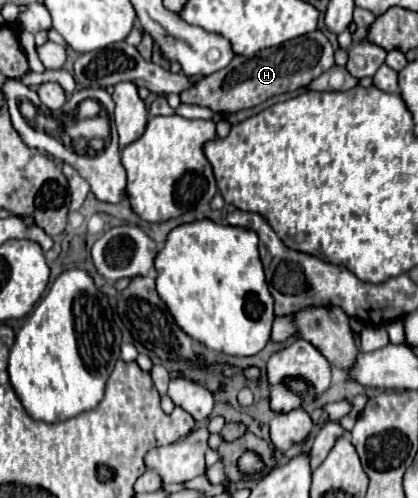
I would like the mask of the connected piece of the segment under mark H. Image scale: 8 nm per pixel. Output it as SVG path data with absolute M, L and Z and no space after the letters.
M311 31L311 33L297 37L293 41L287 41L279 47L261 49L253 57L235 55L233 61L225 69L215 71L213 75L201 77L189 89L181 91L179 97L181 97L181 103L193 103L193 105L209 107L211 111L223 113L223 115L237 113L241 109L251 109L251 107L265 103L271 97L287 93L289 85L291 85L291 91L307 87L323 71L327 71L335 65L333 53L335 51L323 33Z

